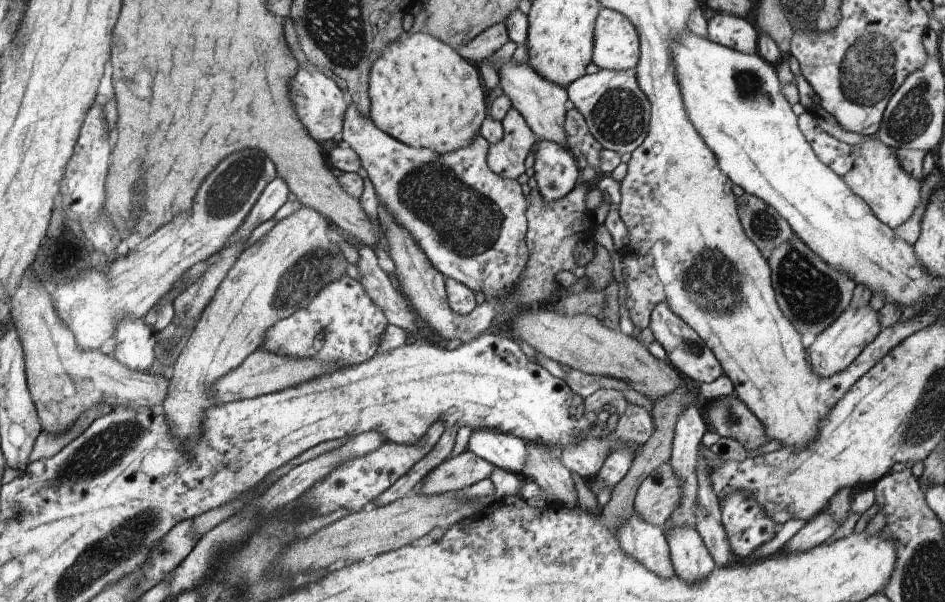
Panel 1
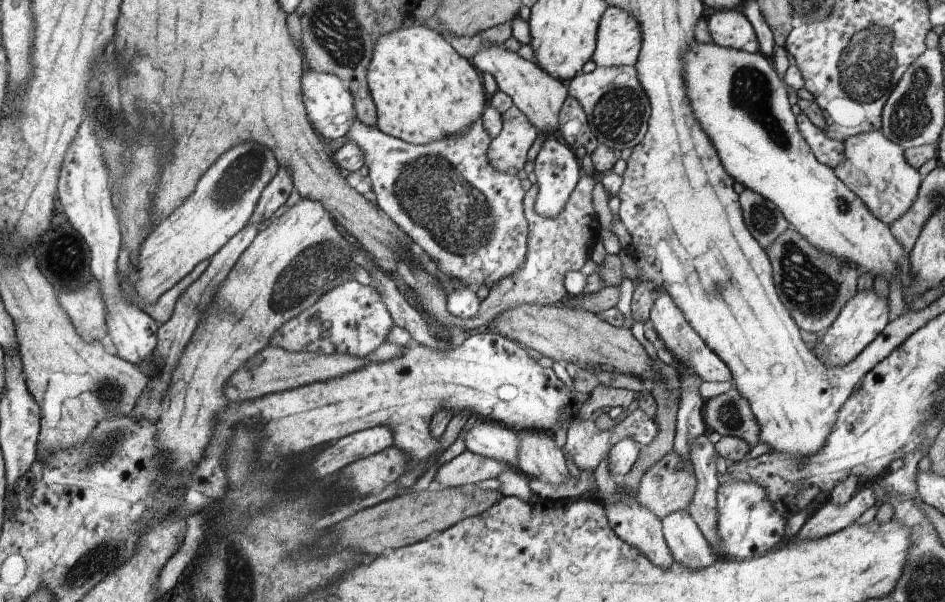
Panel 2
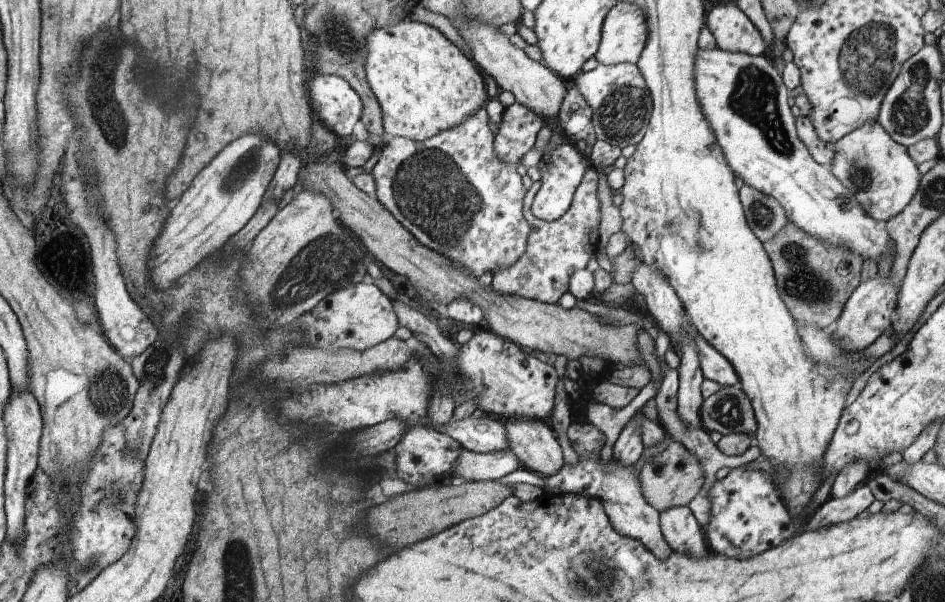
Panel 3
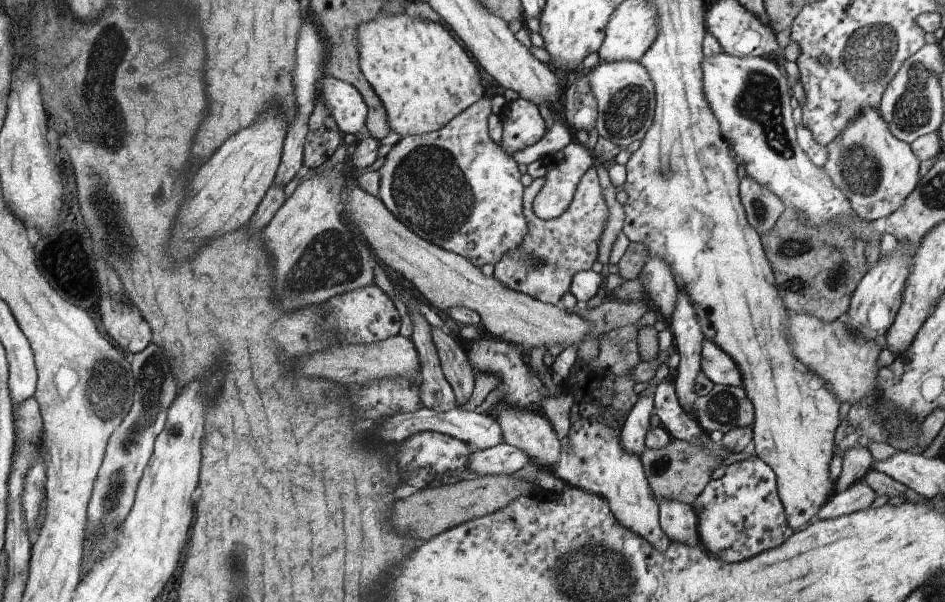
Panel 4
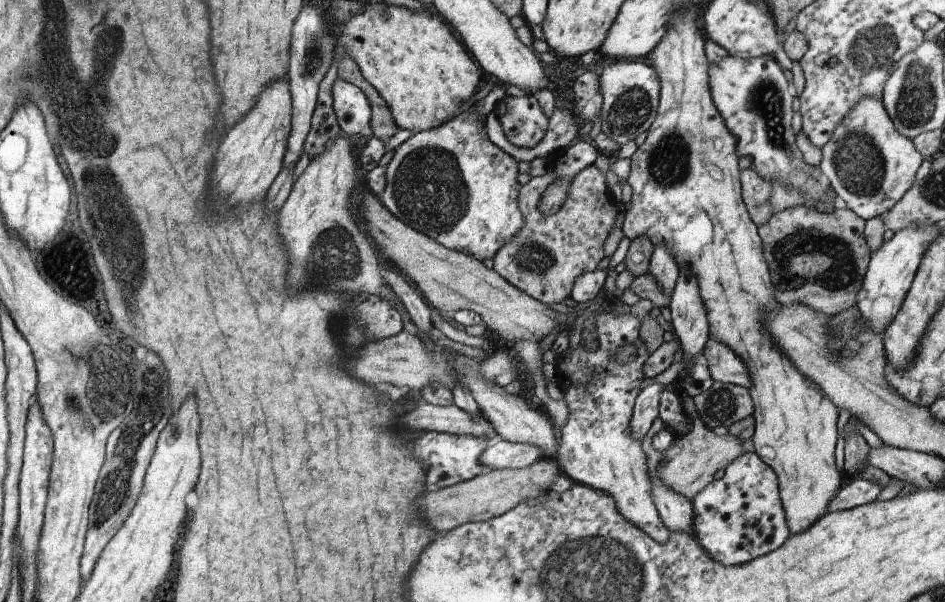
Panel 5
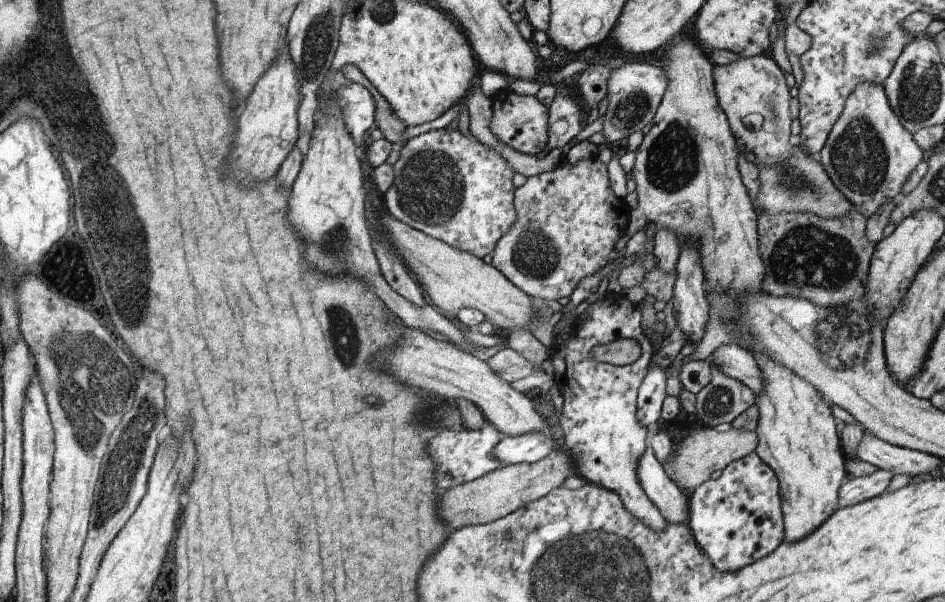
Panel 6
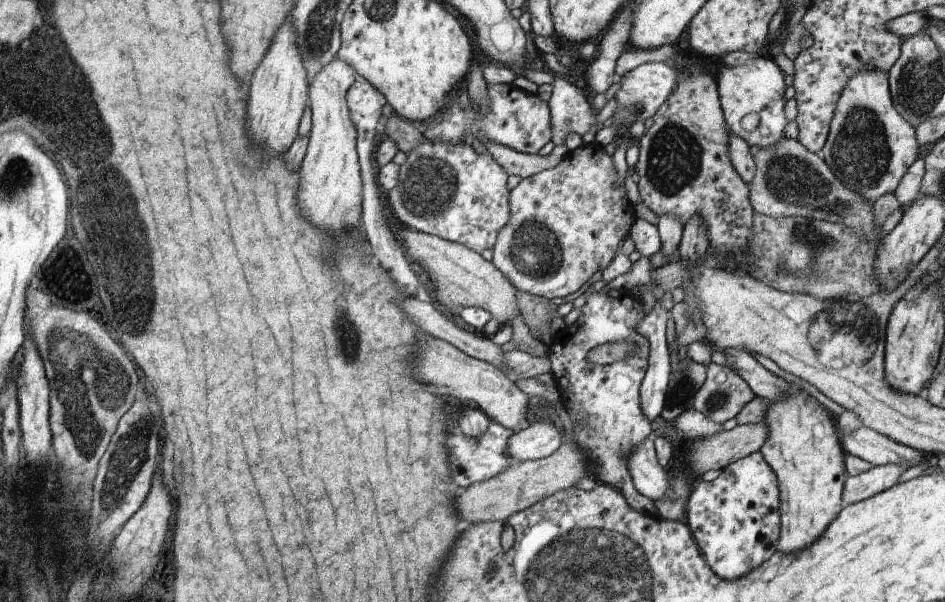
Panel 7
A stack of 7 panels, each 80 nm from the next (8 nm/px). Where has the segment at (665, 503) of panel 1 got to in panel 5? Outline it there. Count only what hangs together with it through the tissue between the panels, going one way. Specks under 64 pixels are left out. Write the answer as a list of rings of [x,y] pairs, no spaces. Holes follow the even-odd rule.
[[[658,416],[654,424],[650,426],[648,434],[641,440],[644,454],[646,455],[647,472],[656,479],[660,479],[667,489],[673,490],[685,496],[692,502],[697,492],[700,492],[709,482],[712,482],[713,474],[720,468],[726,468],[735,458],[744,454],[744,440],[734,435],[716,436],[699,416],[691,418],[693,429],[677,438],[667,449],[663,451],[653,447],[652,438],[664,428],[663,420]]]

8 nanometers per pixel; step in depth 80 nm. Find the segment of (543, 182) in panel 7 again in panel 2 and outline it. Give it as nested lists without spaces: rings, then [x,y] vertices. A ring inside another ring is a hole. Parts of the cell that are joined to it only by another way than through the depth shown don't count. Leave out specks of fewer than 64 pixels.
[[[582,174],[579,182],[572,192],[566,208],[556,218],[544,218],[534,212],[536,196],[539,192],[538,184],[534,184],[525,194],[523,201],[524,214],[528,222],[529,236],[527,238],[527,254],[520,268],[510,274],[508,278],[498,280],[492,284],[489,296],[480,304],[480,310],[472,319],[462,319],[452,316],[447,310],[447,296],[444,288],[438,282],[432,282],[430,274],[422,268],[412,268],[410,272],[418,282],[415,289],[422,308],[426,310],[432,320],[448,326],[453,332],[466,330],[467,334],[488,329],[494,321],[494,316],[504,312],[506,308],[520,306],[520,304],[540,304],[540,306],[559,305],[566,298],[564,276],[566,272],[580,271],[588,259],[591,258],[591,247],[599,241],[600,222],[594,210],[593,192],[597,182],[594,174]]]

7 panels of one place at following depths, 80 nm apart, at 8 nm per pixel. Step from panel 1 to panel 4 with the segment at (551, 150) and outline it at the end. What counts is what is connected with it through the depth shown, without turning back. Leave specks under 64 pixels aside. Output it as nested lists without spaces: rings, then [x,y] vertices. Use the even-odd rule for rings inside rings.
[[[572,140],[564,148],[545,159],[547,172],[544,178],[546,178],[546,182],[533,200],[533,211],[538,218],[544,220],[558,218],[567,209],[567,206],[570,206],[582,175],[595,164],[594,156],[590,154],[592,152],[587,147]]]

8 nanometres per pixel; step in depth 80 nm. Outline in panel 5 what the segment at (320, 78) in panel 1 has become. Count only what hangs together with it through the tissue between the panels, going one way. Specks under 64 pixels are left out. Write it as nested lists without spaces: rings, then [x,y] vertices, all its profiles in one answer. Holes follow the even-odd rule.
[[[337,77],[333,82],[332,101],[339,127],[345,136],[358,134],[371,122],[371,103],[360,87]]]

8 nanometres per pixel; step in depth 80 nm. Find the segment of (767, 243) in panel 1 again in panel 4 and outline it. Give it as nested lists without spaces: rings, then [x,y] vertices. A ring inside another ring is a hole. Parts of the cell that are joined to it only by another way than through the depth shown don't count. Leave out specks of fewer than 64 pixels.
[[[748,176],[739,182],[739,195],[750,226],[760,236],[768,232],[786,210],[785,204],[775,194]]]

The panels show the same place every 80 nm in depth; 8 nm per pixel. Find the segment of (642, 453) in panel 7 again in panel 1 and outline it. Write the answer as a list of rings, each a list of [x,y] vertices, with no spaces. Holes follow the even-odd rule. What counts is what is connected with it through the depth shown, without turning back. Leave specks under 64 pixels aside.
[[[670,522],[664,526],[675,574],[686,582],[706,578],[716,564],[700,534],[690,526],[674,526]]]

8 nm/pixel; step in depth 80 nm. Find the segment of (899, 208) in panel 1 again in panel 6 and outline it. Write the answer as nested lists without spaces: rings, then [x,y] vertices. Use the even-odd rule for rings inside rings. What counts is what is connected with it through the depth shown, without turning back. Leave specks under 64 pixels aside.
[[[863,82],[851,92],[817,158],[837,189],[868,219],[887,201],[900,198],[911,172],[926,156],[900,124],[883,85]]]

